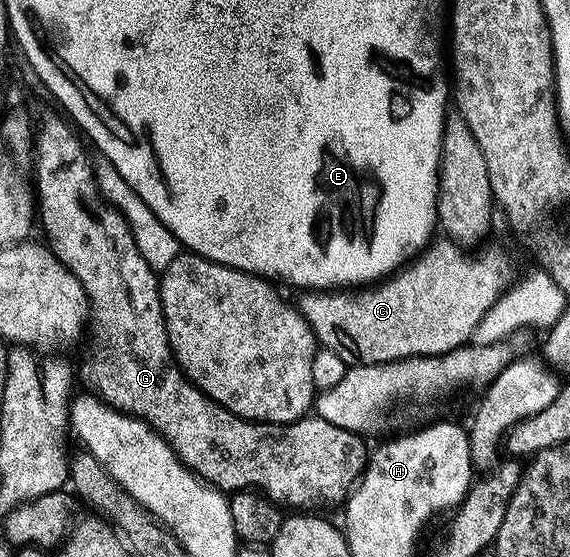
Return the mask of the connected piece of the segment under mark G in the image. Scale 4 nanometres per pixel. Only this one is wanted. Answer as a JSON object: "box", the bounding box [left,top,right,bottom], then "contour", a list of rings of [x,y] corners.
{"box":[32,112,370,506],"contour":[[[44,112],[35,121],[33,131],[33,147],[32,156],[34,160],[34,172],[36,174],[36,200],[38,204],[38,218],[44,222],[44,228],[48,231],[47,243],[52,252],[60,259],[61,264],[72,273],[72,277],[82,286],[82,290],[88,299],[88,311],[90,313],[90,332],[92,328],[92,336],[101,344],[104,349],[97,354],[93,360],[88,360],[80,368],[80,376],[78,372],[78,380],[85,384],[89,393],[95,394],[104,401],[105,404],[112,408],[117,408],[126,416],[136,416],[139,420],[145,420],[148,425],[156,432],[164,437],[164,441],[168,443],[174,451],[176,457],[185,464],[191,472],[196,473],[202,480],[208,481],[214,488],[220,489],[225,494],[233,494],[244,489],[255,489],[259,493],[263,493],[277,506],[285,506],[284,504],[312,504],[315,500],[325,500],[328,504],[339,505],[351,493],[354,485],[364,475],[364,468],[368,465],[370,448],[364,445],[364,436],[359,432],[351,432],[342,426],[334,426],[334,422],[326,422],[322,417],[315,414],[301,416],[299,420],[290,422],[289,424],[260,424],[257,420],[243,420],[241,416],[235,416],[229,408],[223,408],[216,400],[211,400],[209,396],[197,388],[187,376],[180,370],[176,357],[172,354],[172,348],[168,344],[168,335],[166,334],[166,326],[164,325],[164,315],[162,314],[162,302],[160,301],[160,282],[158,272],[147,265],[146,259],[142,258],[142,254],[138,252],[138,247],[134,242],[134,235],[130,232],[130,226],[118,209],[113,208],[107,201],[101,199],[96,189],[96,179],[93,174],[93,165],[91,159],[82,148],[81,142],[78,140],[79,135],[75,129],[65,120],[65,122],[54,112]]]}

